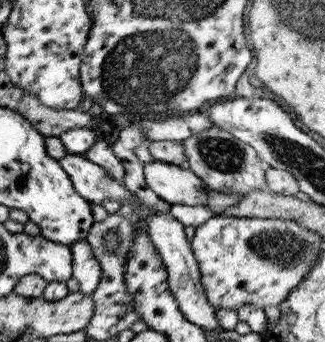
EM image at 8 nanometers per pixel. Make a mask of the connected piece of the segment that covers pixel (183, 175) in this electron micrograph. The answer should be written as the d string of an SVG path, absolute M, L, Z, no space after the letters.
M151 161L145 163L142 173L144 174L144 181L149 189L151 189L158 198L161 198L168 205L177 204L190 207L202 206L207 203L208 186L203 182L195 173L192 173L187 168L183 168L177 165L167 164L161 161Z

